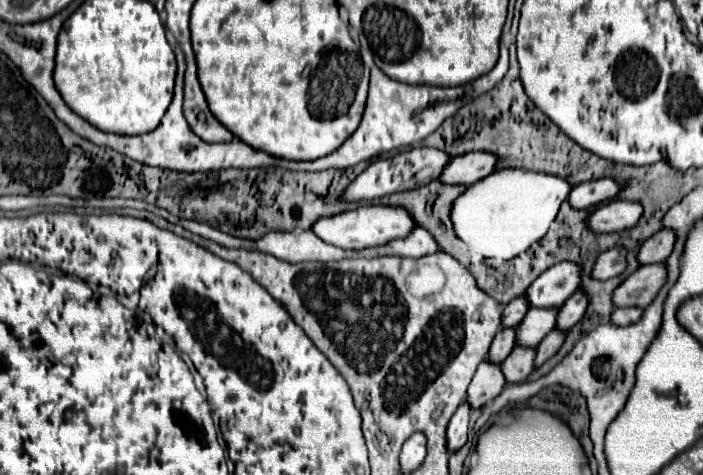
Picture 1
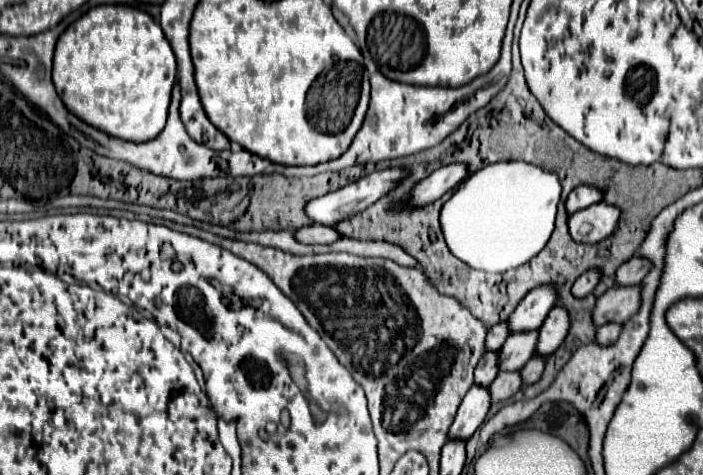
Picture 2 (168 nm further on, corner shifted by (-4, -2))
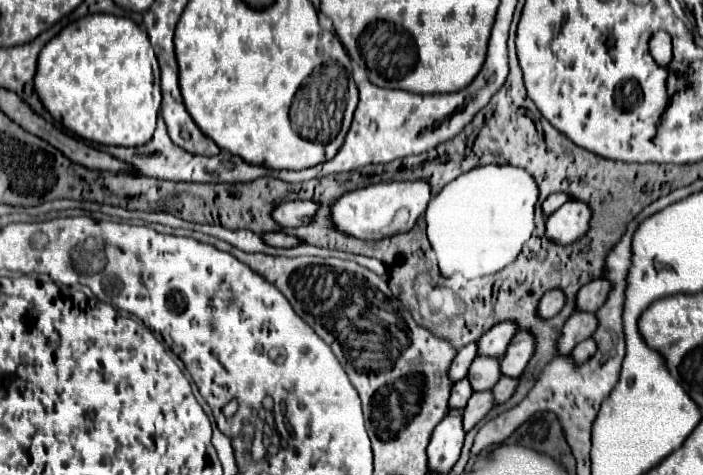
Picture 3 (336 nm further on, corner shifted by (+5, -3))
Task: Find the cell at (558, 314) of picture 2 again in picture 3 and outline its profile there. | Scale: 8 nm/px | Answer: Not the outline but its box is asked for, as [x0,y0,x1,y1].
[502,332,534,378]

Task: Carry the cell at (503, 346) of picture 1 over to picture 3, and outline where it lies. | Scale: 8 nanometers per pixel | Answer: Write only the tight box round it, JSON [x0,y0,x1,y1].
[450,380,472,410]

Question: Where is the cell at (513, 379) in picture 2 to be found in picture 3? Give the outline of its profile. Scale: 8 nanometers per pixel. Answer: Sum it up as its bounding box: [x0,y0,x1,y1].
[462,390,492,432]

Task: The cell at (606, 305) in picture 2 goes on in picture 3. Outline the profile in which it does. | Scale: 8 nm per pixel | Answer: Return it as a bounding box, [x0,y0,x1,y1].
[558,312,598,356]

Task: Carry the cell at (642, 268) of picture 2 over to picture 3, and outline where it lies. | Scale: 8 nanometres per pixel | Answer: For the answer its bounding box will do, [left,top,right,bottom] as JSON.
[576,278,610,312]

